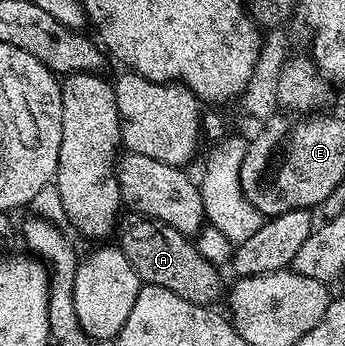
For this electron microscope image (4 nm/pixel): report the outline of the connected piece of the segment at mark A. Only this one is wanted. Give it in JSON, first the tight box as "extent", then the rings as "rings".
{"extent":[118,217,220,305],"rings":[[[132,217],[129,223],[121,222],[118,227],[118,246],[126,261],[134,265],[141,284],[152,289],[169,291],[174,293],[178,299],[190,301],[193,305],[212,305],[212,302],[220,295],[220,275],[217,264],[212,263],[199,251],[197,244],[189,236],[178,233],[170,225],[166,225],[157,219],[145,219],[143,217]]]}

